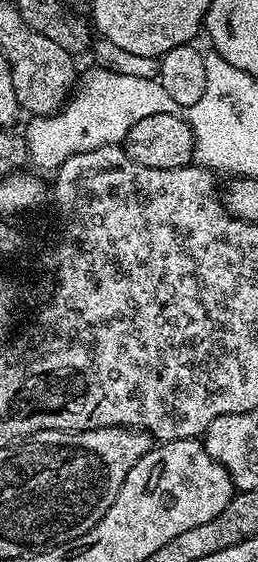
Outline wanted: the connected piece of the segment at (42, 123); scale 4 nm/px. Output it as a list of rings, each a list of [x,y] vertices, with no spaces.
[[[95,66],[88,68],[83,76],[81,73],[80,83],[65,107],[53,116],[30,116],[27,119],[22,137],[29,161],[35,163],[40,168],[39,171],[54,172],[74,154],[84,154],[105,144],[122,144],[128,130],[132,130],[132,126],[140,122],[140,118],[148,114],[168,114],[175,111],[172,94],[168,94],[168,90],[164,90],[157,79],[116,74]]]

